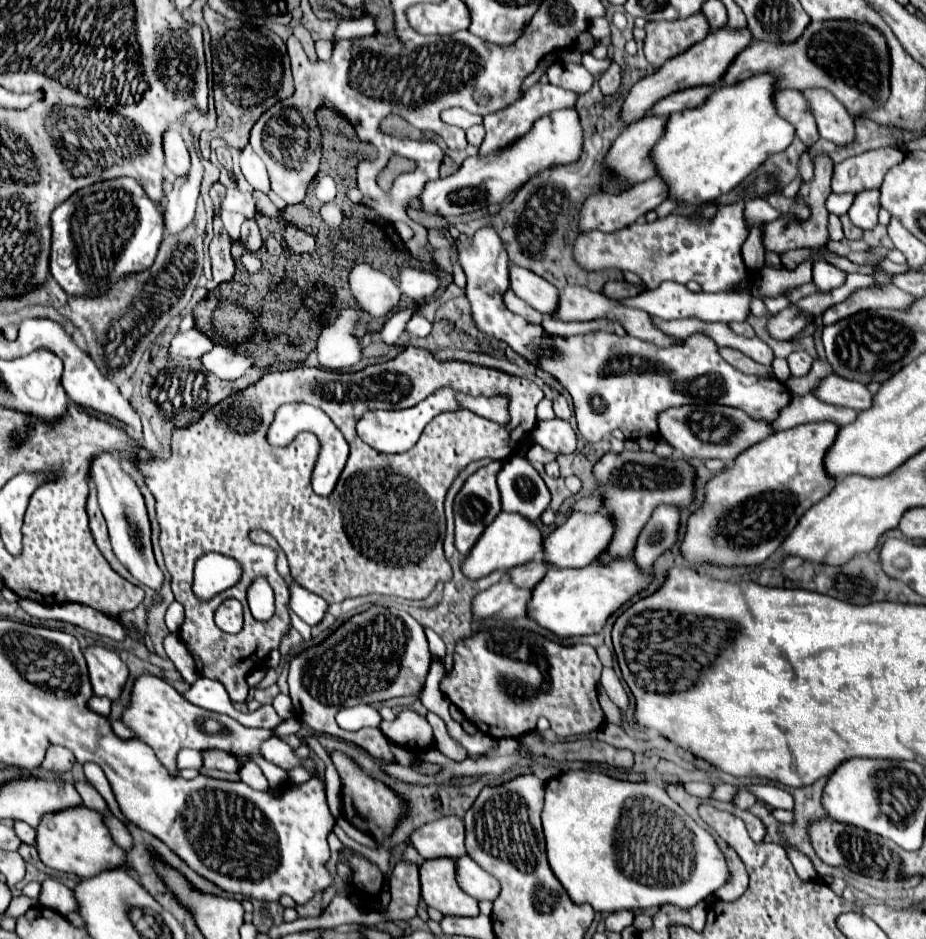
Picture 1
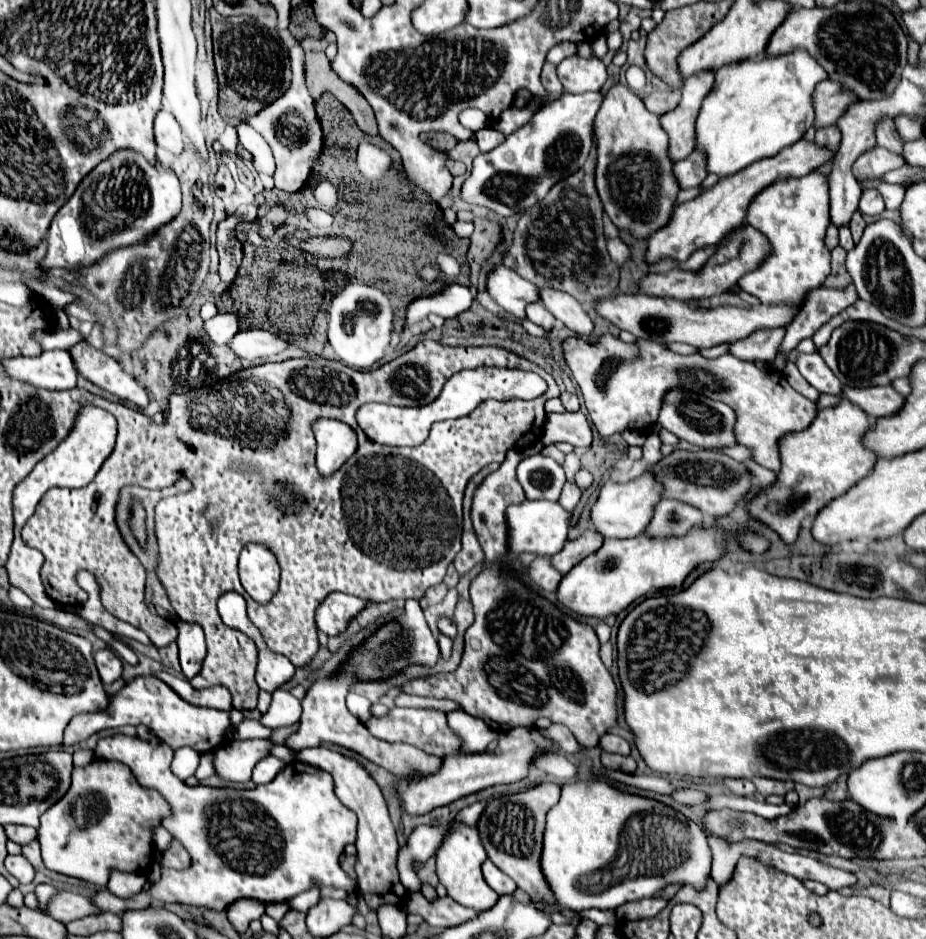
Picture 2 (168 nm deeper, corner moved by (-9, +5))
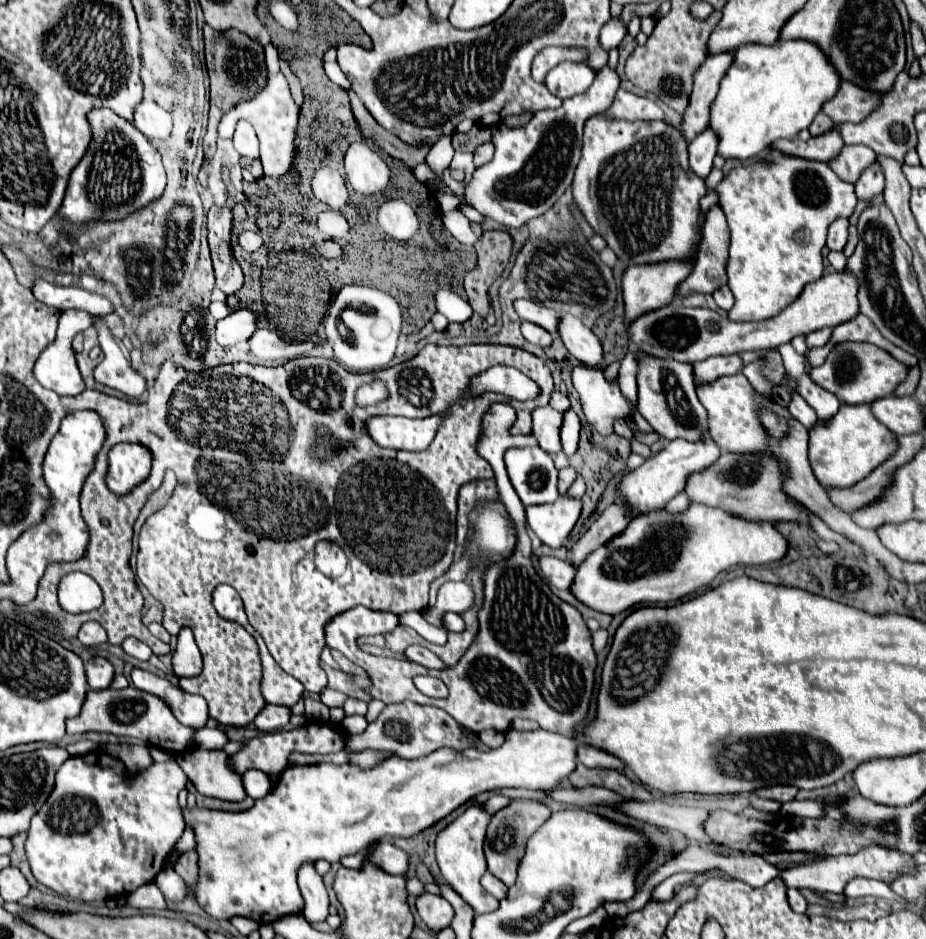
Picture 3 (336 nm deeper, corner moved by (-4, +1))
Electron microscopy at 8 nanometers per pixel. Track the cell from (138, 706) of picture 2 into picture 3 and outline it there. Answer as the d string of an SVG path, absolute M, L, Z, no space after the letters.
M132 686L124 690L88 690L84 708L80 710L78 716L68 718L66 722L66 732L68 734L82 734L82 732L108 732L114 736L130 736L130 738L140 738L148 746L158 746L168 752L184 752L194 746L192 736L194 728L182 726L170 708L158 698L142 690L134 690Z

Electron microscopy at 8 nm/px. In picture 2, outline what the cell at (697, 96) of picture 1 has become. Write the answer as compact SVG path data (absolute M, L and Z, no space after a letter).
M669 90L669 92L651 92L643 102L647 106L647 110L651 110L653 114L665 114L669 110L673 110L681 100L681 90Z

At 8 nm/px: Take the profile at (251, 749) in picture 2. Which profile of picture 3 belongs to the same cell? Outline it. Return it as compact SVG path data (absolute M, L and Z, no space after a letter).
M184 750L176 762L194 784L194 788L208 798L226 802L240 802L246 798L240 774L228 766L228 754L222 750Z

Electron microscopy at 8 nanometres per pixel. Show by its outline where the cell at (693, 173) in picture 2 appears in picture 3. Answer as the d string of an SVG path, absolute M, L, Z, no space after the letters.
M706 128L702 134L698 134L696 140L690 142L690 166L700 176L706 178L712 170L712 160L716 156L716 134L712 134L712 128Z

